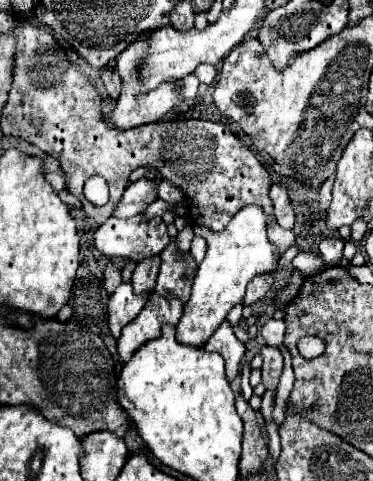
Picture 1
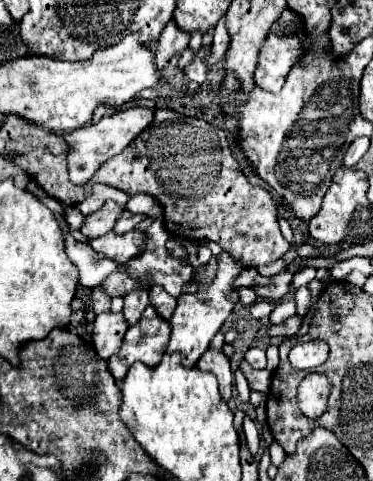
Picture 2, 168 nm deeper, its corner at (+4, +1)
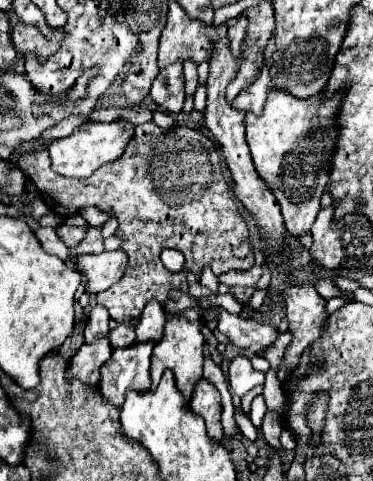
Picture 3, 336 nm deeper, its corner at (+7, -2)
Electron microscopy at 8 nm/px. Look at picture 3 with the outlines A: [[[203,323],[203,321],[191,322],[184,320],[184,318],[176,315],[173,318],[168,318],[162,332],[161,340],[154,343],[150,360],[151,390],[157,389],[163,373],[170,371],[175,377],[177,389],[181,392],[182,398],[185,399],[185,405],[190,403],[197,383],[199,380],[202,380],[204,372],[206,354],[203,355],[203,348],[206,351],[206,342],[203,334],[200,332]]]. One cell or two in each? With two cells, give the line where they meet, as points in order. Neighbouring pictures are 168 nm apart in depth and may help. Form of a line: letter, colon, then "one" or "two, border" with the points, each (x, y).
A: one

